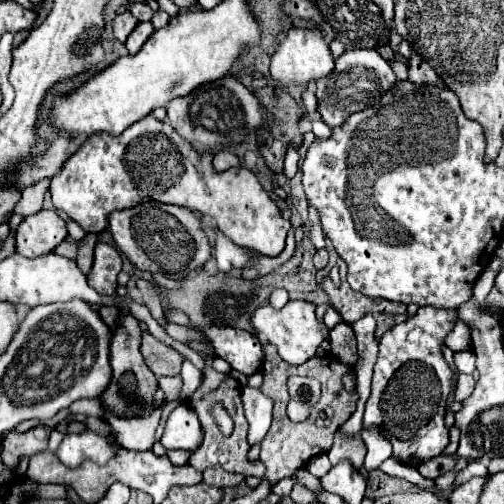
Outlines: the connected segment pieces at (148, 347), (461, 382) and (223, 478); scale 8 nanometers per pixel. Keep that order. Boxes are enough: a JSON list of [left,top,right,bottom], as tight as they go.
[[142,334,186,378],[454,374,474,402],[204,468,244,488]]

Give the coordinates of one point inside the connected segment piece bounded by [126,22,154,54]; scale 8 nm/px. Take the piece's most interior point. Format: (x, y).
(141, 33)

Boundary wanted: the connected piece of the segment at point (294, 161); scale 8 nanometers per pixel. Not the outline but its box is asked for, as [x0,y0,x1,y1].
[284,144,298,178]

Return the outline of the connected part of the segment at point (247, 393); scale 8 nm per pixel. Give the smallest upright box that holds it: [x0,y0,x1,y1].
[242,386,272,444]

